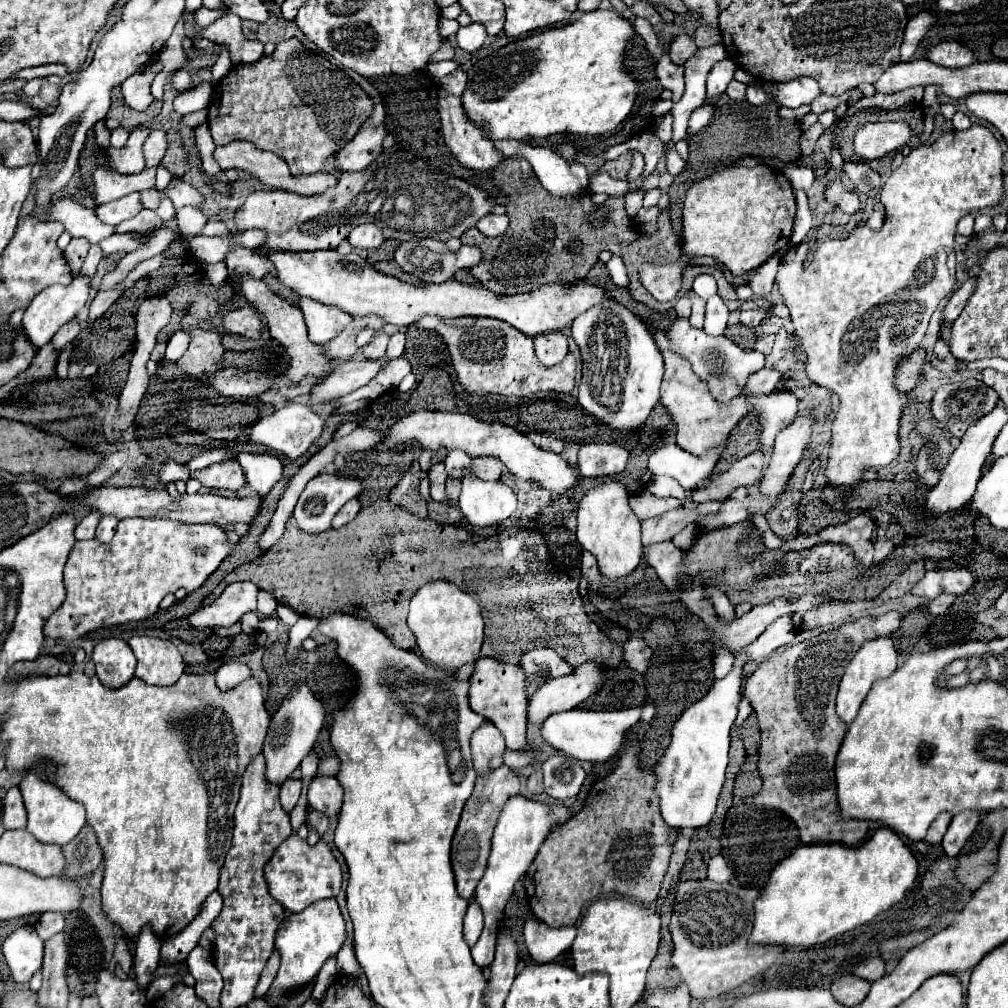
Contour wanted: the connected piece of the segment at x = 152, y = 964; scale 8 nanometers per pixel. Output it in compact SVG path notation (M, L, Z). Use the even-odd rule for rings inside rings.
M144 927L138 933L136 939L136 953L134 953L134 969L136 969L136 979L144 987L148 987L152 973L156 971L160 963L160 937L154 935L150 927Z

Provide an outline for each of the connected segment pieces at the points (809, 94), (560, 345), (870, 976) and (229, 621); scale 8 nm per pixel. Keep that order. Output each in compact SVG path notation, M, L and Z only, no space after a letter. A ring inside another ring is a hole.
M798 77L788 83L778 83L778 89L774 91L778 103L792 109L800 105L810 105L818 95L822 95L822 91L818 81L814 81L812 77Z
M560 331L536 337L534 345L536 345L536 355L542 365L556 365L568 353L568 339Z
M880 957L866 959L866 961L856 965L854 975L862 977L862 979L868 979L868 981L878 981L884 975L884 961Z
M230 583L224 593L206 607L200 607L192 613L190 627L228 627L234 625L244 613L256 611L258 587L254 583Z

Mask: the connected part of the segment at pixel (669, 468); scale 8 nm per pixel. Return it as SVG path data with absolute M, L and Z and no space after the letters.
M664 445L654 451L648 459L648 471L656 475L668 475L676 479L684 489L692 489L712 475L716 461L720 459L720 449L712 449L706 457L694 457L678 445Z

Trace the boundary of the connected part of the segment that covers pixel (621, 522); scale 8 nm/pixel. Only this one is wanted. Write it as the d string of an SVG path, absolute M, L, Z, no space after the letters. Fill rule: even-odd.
M618 481L602 483L584 493L576 509L576 537L580 545L590 551L600 565L600 571L610 581L630 575L642 559L640 519L628 505L628 489Z

